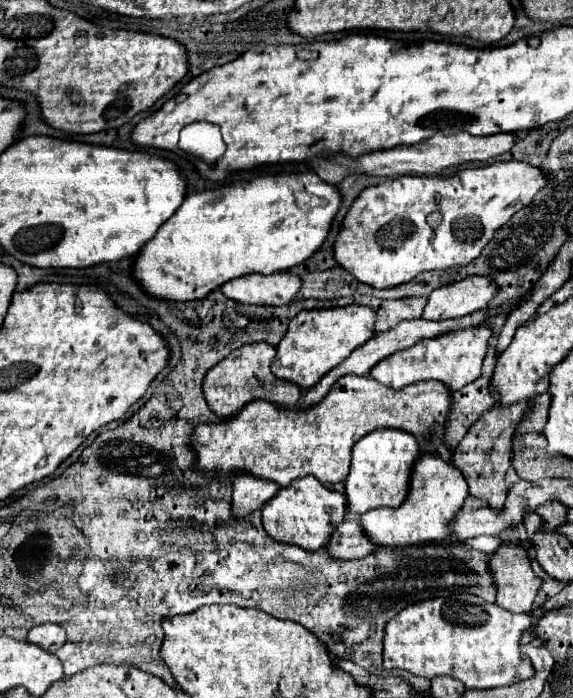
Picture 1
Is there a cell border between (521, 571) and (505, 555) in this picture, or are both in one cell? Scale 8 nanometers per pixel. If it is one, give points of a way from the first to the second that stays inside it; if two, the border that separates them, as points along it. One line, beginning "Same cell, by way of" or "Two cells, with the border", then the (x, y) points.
Same cell, by way of (516, 561)

